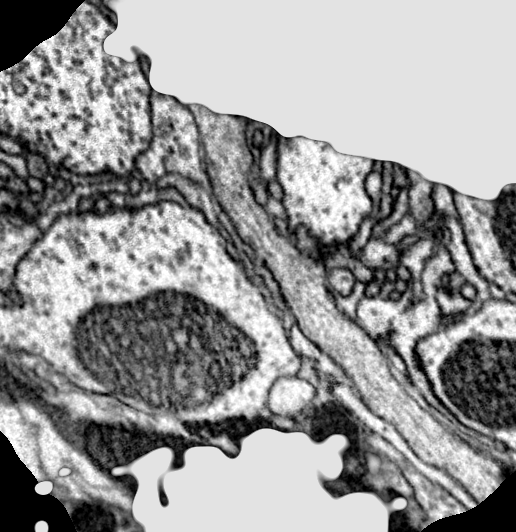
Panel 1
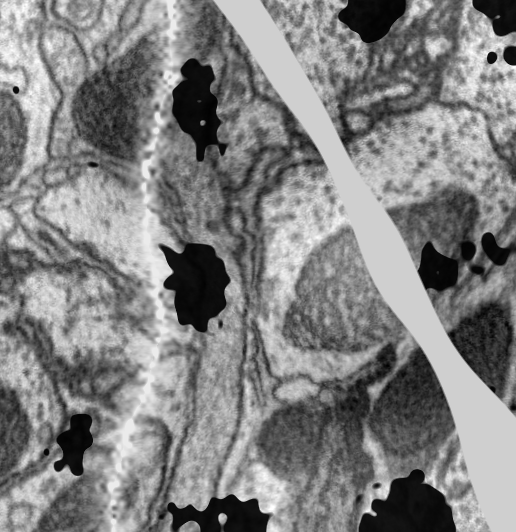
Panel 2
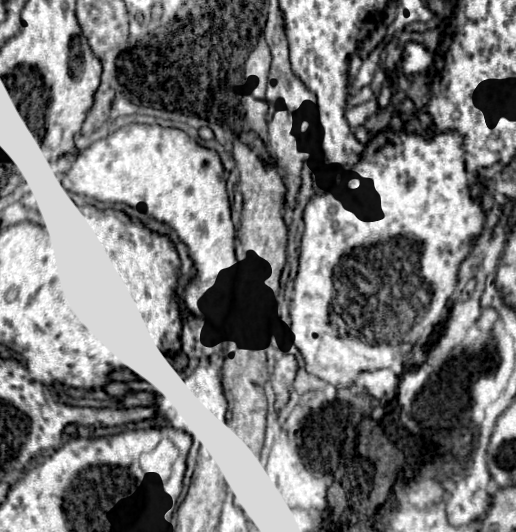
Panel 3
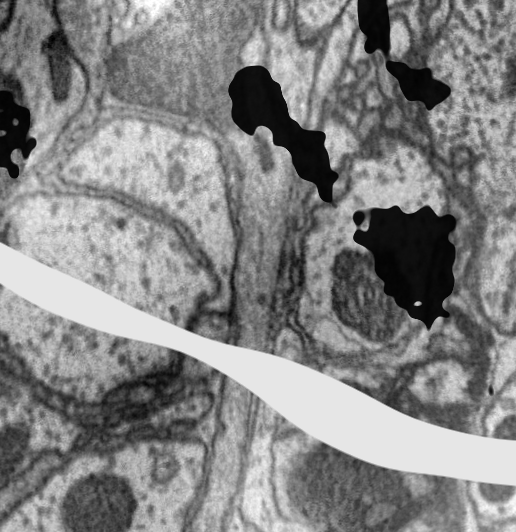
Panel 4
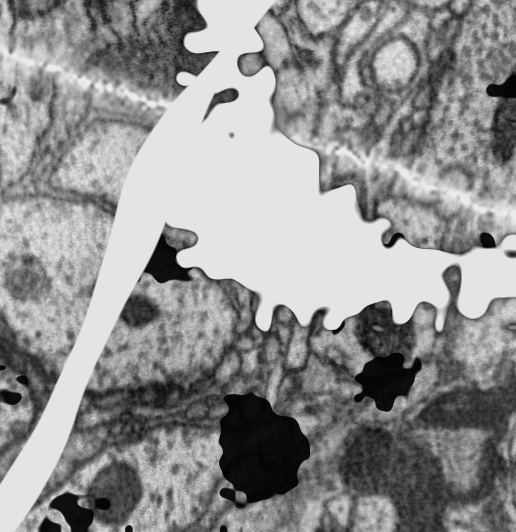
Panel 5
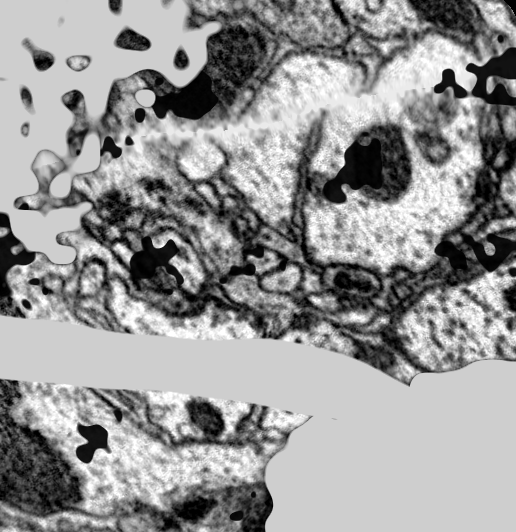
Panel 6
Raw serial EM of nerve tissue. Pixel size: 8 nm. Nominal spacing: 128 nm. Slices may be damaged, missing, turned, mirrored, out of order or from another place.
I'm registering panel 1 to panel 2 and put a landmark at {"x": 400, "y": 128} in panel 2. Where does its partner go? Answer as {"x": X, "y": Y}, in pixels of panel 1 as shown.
{"x": 91, "y": 239}

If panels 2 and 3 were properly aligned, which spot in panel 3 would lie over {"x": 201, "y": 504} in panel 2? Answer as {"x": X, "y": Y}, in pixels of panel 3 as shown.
{"x": 212, "y": 512}

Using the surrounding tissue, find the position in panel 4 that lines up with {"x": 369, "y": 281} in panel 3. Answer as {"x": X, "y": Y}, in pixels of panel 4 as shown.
{"x": 364, "y": 273}

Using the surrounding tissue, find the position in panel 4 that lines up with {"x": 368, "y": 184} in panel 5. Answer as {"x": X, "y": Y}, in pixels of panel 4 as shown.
{"x": 352, "y": 156}

